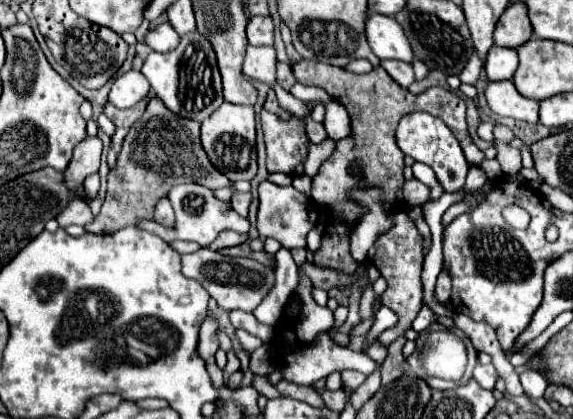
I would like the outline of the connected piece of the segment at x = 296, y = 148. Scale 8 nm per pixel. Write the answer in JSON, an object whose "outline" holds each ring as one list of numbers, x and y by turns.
{"outline":[[261,112,261,124,263,124,263,134,265,134,265,144,267,144,267,170,269,172,285,172,289,176,299,176,303,174,303,160,307,156,307,134,305,126,301,120,291,118,291,120,281,120,271,112]]}

